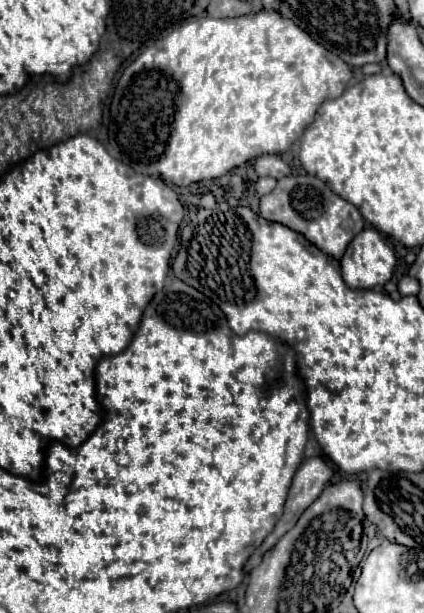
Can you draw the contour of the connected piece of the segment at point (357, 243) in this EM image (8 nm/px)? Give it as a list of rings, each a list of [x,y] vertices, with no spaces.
[[[364,228],[350,242],[340,266],[348,288],[370,290],[392,278],[396,256],[374,228]]]

